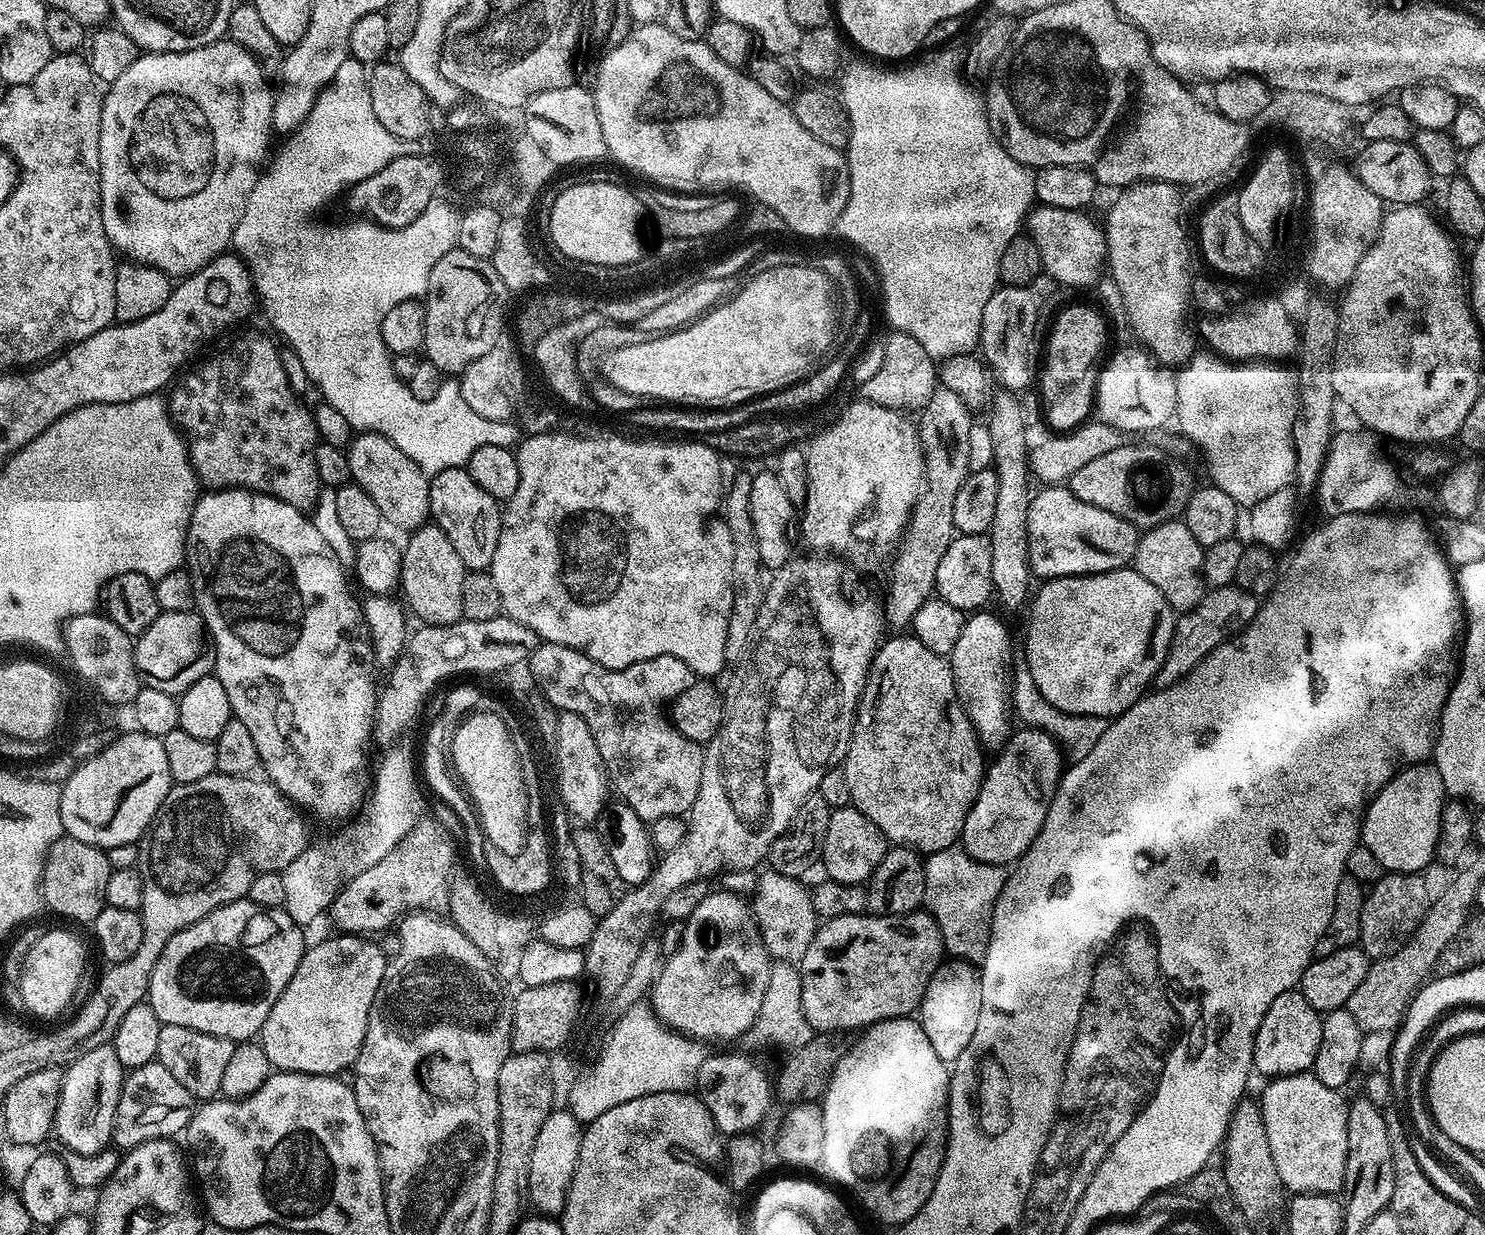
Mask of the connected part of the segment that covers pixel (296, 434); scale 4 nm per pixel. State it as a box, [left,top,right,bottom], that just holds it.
[166,332,322,513]

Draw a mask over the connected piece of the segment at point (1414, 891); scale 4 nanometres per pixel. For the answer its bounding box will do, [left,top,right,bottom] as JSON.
[1358,872,1430,961]

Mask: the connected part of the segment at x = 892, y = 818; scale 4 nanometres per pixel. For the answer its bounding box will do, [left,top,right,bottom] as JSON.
[842,635,986,854]

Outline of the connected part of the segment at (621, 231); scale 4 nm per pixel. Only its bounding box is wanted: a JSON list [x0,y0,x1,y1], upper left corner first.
[548,180,642,265]

